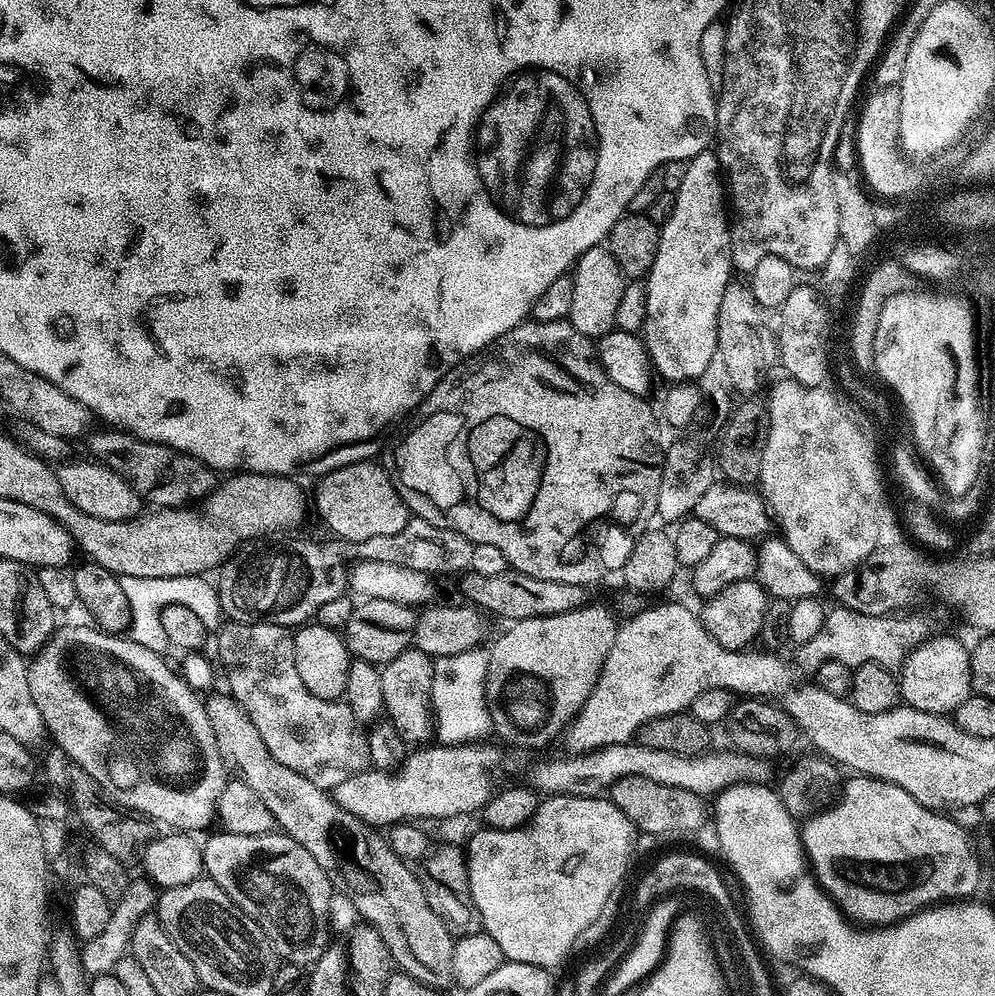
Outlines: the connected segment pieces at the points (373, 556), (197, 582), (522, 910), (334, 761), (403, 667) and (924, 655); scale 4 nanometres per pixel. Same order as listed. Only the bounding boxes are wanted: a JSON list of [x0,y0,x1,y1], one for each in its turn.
[[362,518,474,577],[120,575,225,653],[466,794,637,970],[215,622,370,790],[380,646,434,742],[898,636,973,714]]

